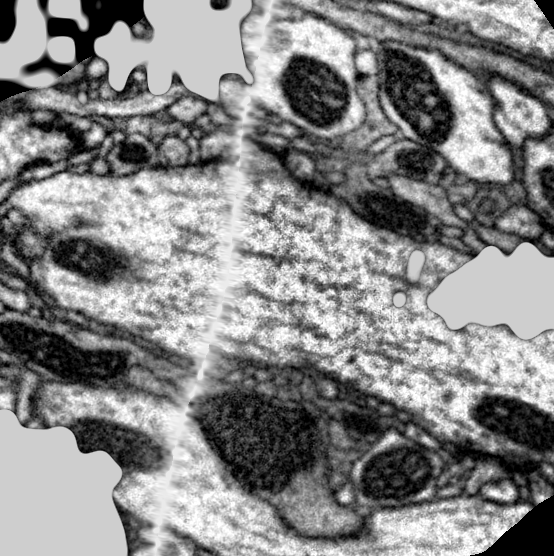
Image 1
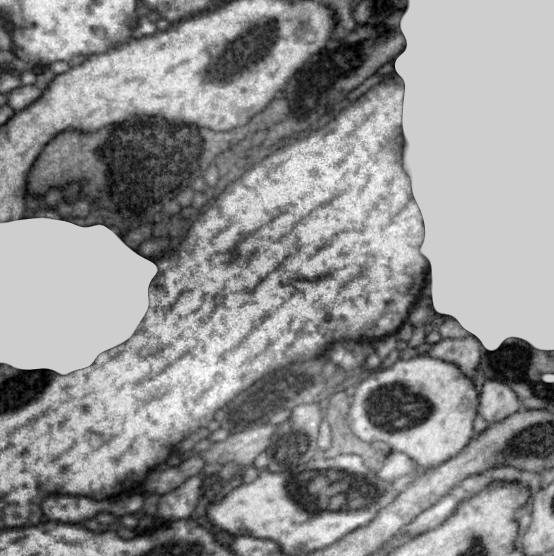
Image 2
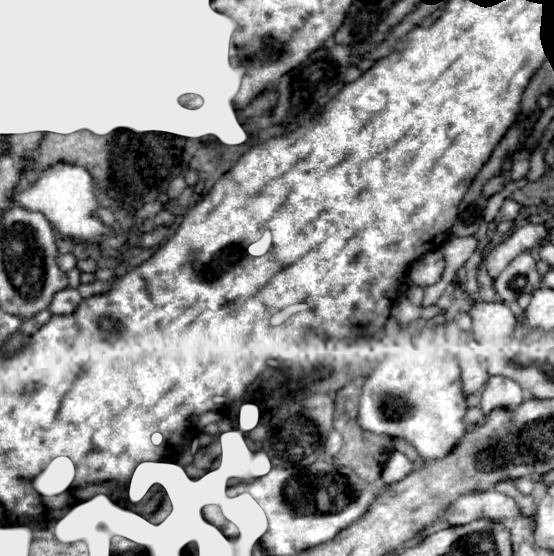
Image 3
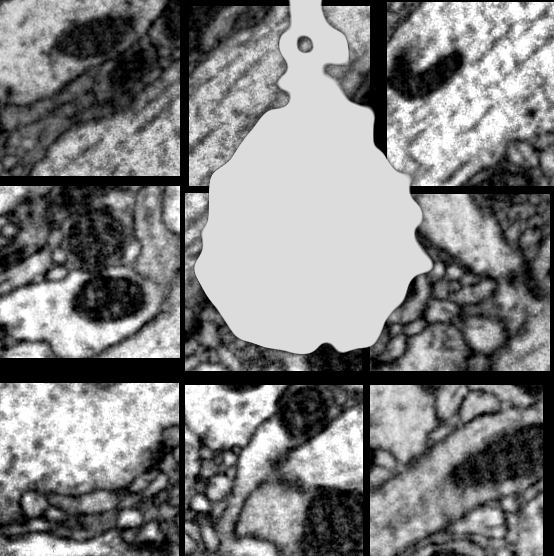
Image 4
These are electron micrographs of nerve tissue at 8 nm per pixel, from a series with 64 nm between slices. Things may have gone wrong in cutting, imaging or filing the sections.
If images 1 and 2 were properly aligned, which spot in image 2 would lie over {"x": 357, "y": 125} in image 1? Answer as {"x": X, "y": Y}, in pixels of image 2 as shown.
{"x": 352, "y": 423}

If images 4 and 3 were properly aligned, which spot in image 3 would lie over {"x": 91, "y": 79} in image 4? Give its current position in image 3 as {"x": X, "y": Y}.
{"x": 273, "y": 90}

